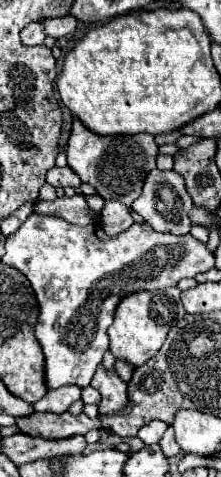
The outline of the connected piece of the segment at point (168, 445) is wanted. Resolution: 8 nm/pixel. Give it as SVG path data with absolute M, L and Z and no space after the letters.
M169 427L169 429L165 431L165 435L163 435L163 439L159 441L159 445L161 445L165 457L169 457L169 459L173 459L173 457L177 457L177 455L181 453L181 449L179 449L175 437L173 437L173 427Z

